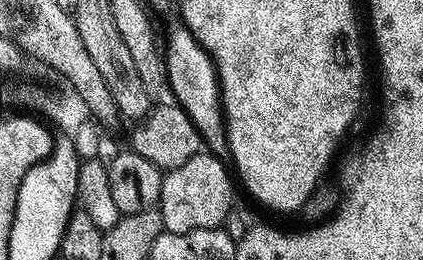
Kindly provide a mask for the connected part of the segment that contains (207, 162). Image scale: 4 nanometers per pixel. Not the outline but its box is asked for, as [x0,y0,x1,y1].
[157,154,231,236]

